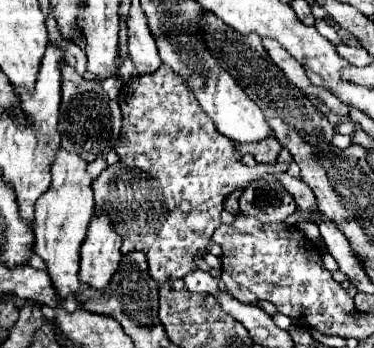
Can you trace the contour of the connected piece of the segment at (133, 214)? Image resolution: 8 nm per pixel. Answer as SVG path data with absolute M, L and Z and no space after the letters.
M161 64L151 74L141 74L129 82L123 82L117 102L123 112L123 128L117 138L115 152L119 162L125 166L107 168L105 186L95 186L93 180L95 212L107 214L115 226L115 232L123 238L121 254L143 252L147 256L149 274L157 284L185 278L197 268L195 256L199 252L207 254L213 230L221 226L223 200L239 186L249 184L249 180L267 176L273 164L257 164L255 168L245 166L231 140L219 134L213 120L201 110L197 98L187 86L187 80L175 74L167 64Z

